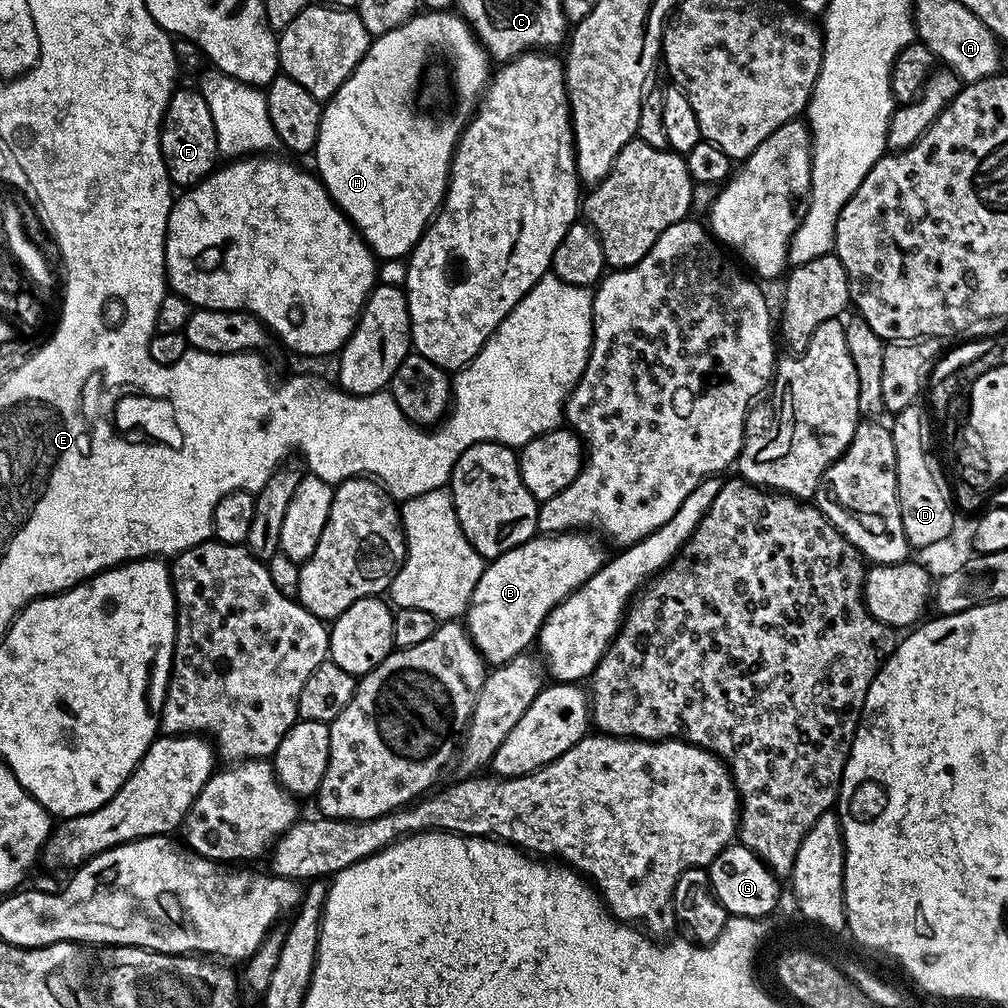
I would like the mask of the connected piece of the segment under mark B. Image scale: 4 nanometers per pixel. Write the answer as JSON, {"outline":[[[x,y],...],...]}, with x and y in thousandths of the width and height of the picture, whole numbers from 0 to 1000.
{"outline":[[[575,526],[555,530],[533,530],[520,540],[502,546],[502,550],[485,555],[480,560],[480,567],[469,583],[464,595],[462,622],[464,632],[476,646],[485,660],[506,657],[506,653],[521,650],[535,632],[541,613],[548,608],[552,599],[557,599],[566,587],[572,587],[585,572],[599,560],[601,549],[591,541],[592,533]]]}

